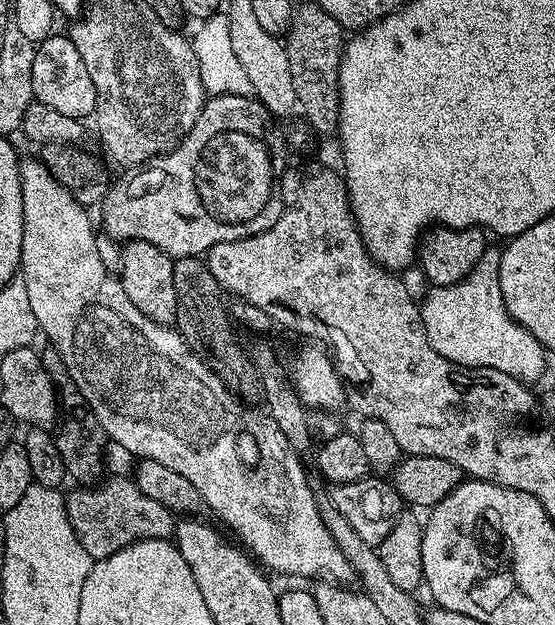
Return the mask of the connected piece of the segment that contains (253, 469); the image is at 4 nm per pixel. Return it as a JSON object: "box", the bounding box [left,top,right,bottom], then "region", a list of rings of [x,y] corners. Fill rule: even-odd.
{"box":[19,157,351,584],"region":[[[36,157],[24,159],[21,162],[21,187],[23,188],[23,248],[21,249],[21,269],[19,276],[27,288],[27,300],[31,300],[31,312],[35,312],[40,333],[49,337],[48,345],[63,356],[63,364],[69,373],[69,381],[79,393],[85,397],[88,409],[97,417],[97,422],[105,430],[105,437],[109,442],[118,442],[123,444],[138,459],[146,458],[147,460],[159,460],[166,468],[172,468],[173,471],[179,472],[179,476],[187,476],[191,484],[199,492],[202,503],[206,507],[210,506],[239,537],[240,541],[247,547],[248,553],[266,571],[274,570],[277,574],[298,574],[301,578],[313,578],[321,580],[332,580],[337,584],[348,583],[351,567],[347,556],[339,550],[339,544],[327,532],[327,524],[323,524],[321,519],[321,507],[319,498],[313,495],[313,490],[309,487],[309,478],[305,475],[305,466],[301,463],[302,455],[287,440],[287,436],[279,430],[279,425],[269,415],[260,410],[245,410],[246,403],[229,386],[223,378],[214,374],[209,367],[209,363],[202,355],[194,353],[193,348],[185,342],[185,339],[178,334],[173,326],[161,326],[153,322],[131,300],[127,300],[127,292],[123,292],[120,277],[114,271],[108,270],[103,264],[102,258],[99,257],[99,248],[97,247],[98,235],[93,234],[93,222],[89,219],[90,211],[81,203],[71,196],[71,192],[61,182],[53,177],[53,174],[45,166],[44,161]]]}

